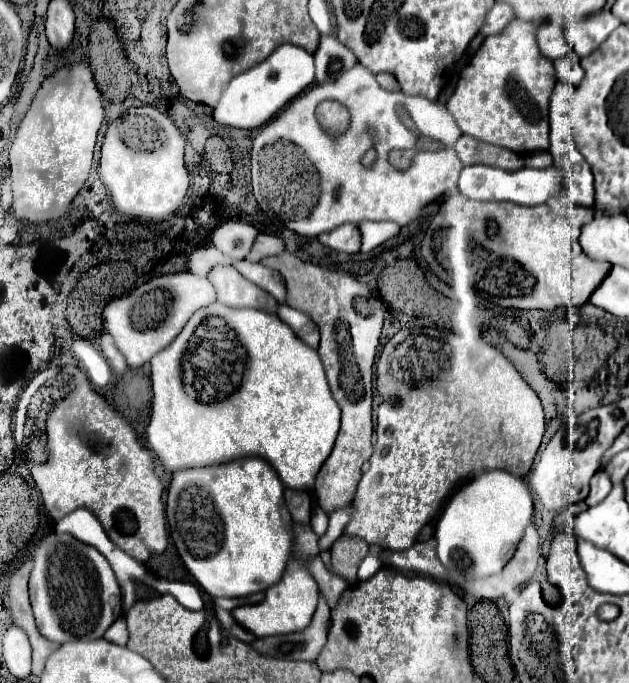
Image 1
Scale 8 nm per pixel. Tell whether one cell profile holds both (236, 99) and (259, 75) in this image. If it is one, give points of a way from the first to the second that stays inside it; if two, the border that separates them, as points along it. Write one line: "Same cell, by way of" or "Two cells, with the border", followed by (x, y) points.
Same cell, by way of (236, 96)

